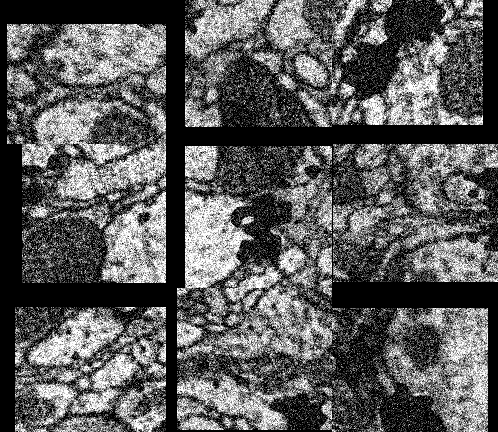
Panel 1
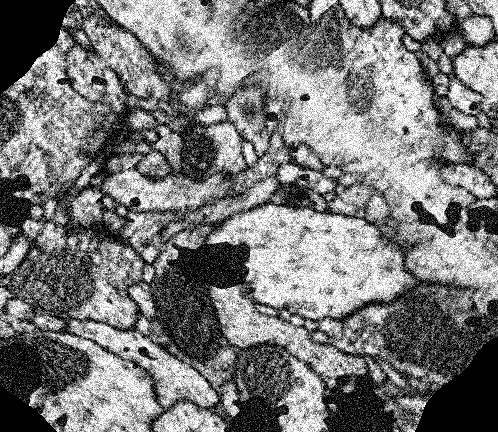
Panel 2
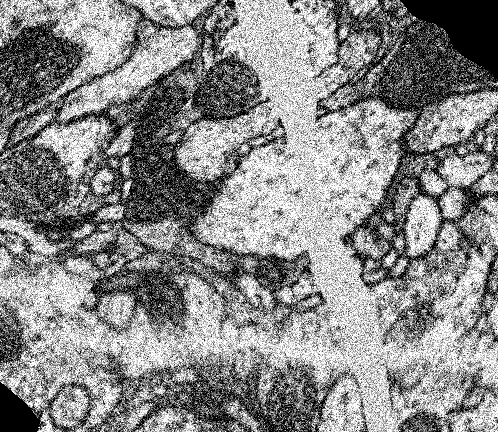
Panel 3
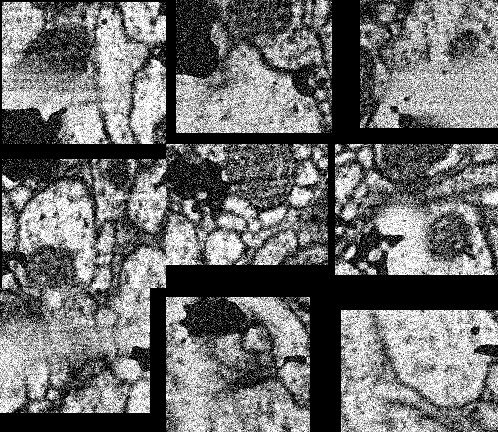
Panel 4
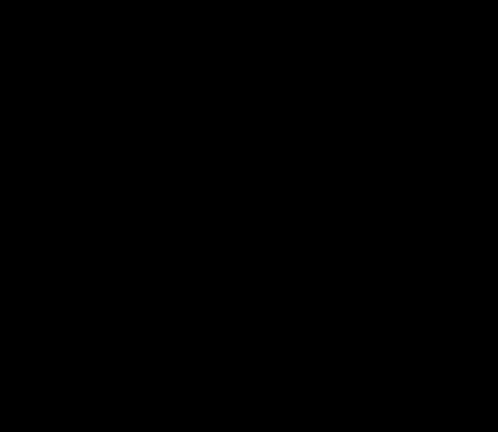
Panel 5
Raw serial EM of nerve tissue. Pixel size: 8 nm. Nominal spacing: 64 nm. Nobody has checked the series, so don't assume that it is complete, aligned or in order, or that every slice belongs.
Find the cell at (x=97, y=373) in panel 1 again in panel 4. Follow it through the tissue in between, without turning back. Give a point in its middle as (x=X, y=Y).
(x=135, y=336)

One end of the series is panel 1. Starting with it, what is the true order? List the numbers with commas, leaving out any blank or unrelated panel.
1, 3, 2, 4

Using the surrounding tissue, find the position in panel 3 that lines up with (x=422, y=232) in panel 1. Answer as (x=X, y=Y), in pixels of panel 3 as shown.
(x=147, y=406)

